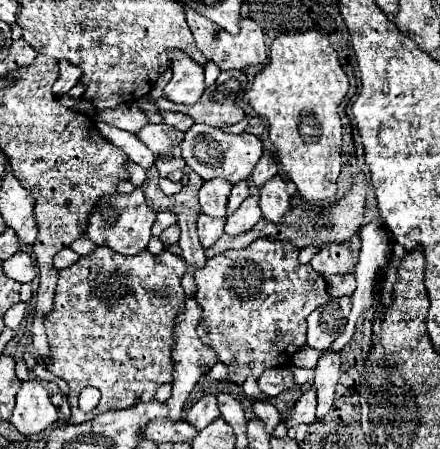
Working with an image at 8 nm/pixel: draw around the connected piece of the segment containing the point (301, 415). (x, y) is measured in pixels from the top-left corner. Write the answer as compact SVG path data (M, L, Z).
M310 388L298 398L298 402L294 404L294 408L292 408L292 412L290 412L290 416L286 418L284 424L286 424L286 428L310 424L310 422L316 420L314 412L316 412L316 390Z

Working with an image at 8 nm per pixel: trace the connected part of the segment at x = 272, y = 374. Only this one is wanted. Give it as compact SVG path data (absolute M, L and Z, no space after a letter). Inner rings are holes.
M272 368L272 370L266 370L260 376L258 386L260 386L262 394L276 396L276 394L280 394L284 390L296 388L296 382L292 380L292 376L290 376L290 372L286 368Z

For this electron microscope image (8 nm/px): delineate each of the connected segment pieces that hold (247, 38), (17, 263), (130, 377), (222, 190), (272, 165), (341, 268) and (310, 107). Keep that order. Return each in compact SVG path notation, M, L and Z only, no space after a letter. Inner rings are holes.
M184 6L184 14L188 20L188 26L192 30L192 36L196 40L198 50L210 60L214 62L220 70L244 70L252 64L262 64L268 60L268 50L264 44L264 34L260 30L260 26L250 20L250 18L240 18L240 32L236 36L220 30L218 26L214 26L210 20L206 20L204 16L200 16L198 12L194 12L190 6Z
M20 250L12 258L4 260L2 270L8 278L18 280L18 282L32 282L32 278L36 276L36 268L32 264L32 258L24 250Z
M96 246L96 250L88 256L80 256L80 260L64 270L58 272L58 286L56 286L56 300L54 300L54 308L52 312L48 314L46 318L46 334L48 334L48 342L50 342L50 364L48 368L58 376L62 378L64 382L68 382L70 386L70 408L72 408L72 416L70 416L70 424L80 424L80 422L86 422L86 420L92 420L94 416L106 412L106 410L116 410L116 408L128 408L136 402L148 402L154 398L154 392L158 386L162 386L164 382L170 382L172 380L172 372L174 372L174 362L172 362L172 346L174 346L174 328L176 328L176 318L178 314L184 310L184 300L186 300L186 294L180 286L180 280L186 272L186 262L182 256L176 256L168 250L164 250L162 254L154 256L150 254L148 250L142 250L140 254L136 256L124 256L124 254L116 254L112 248L106 248L106 246ZM86 386L94 386L102 392L102 398L100 398L100 404L96 406L96 410L84 414L80 412L76 400L78 400L78 394L82 388Z
M222 178L208 180L198 192L200 198L200 212L208 216L224 216L226 214L226 202L232 186L224 182Z
M264 152L264 156L260 158L260 162L256 164L256 170L252 172L252 182L254 186L264 186L270 178L274 178L278 174L278 166L276 166L276 160L270 156L270 152Z
M354 236L346 244L328 244L312 258L310 266L324 278L334 274L350 274L358 264L360 238Z
M308 30L306 34L278 36L270 44L270 62L256 74L254 84L244 92L246 101L254 112L268 122L270 142L276 148L276 156L286 176L296 184L298 194L310 204L324 204L334 200L336 178L340 172L340 148L342 148L342 124L338 116L338 104L348 92L348 78L338 62L338 52L320 30Z

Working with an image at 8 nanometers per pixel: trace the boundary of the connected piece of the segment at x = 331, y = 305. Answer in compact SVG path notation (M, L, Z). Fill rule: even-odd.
M332 298L328 300L320 312L312 312L308 316L308 338L306 346L314 350L326 350L330 344L344 332L346 318L350 314L350 298Z

